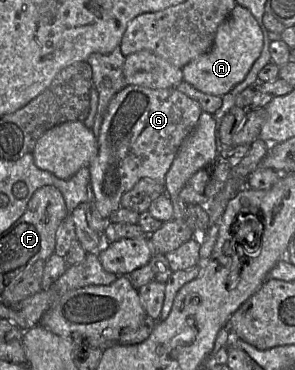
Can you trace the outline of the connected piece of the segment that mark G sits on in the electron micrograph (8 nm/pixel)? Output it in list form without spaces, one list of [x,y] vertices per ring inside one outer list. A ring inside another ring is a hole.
[[[127,85],[111,99],[97,137],[98,155],[88,166],[94,202],[104,219],[108,221],[108,218],[121,207],[122,196],[141,179],[148,178],[165,183],[166,174],[181,144],[197,126],[201,113],[199,103],[176,88],[158,90]]]

